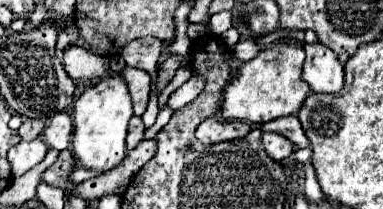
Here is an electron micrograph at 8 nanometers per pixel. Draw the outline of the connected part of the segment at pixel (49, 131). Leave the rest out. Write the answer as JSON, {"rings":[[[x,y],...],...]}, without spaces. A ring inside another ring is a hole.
{"rings":[[[59,112],[51,118],[51,124],[45,128],[43,140],[55,150],[65,150],[69,148],[71,134],[73,134],[73,122],[69,112]]]}

